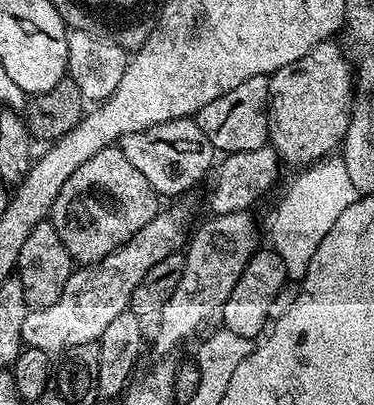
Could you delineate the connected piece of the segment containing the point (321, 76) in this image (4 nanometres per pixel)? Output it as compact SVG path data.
M336 40L320 41L303 59L279 67L269 77L269 141L286 166L308 167L330 156L344 141L349 126L351 90L355 84L351 61Z

